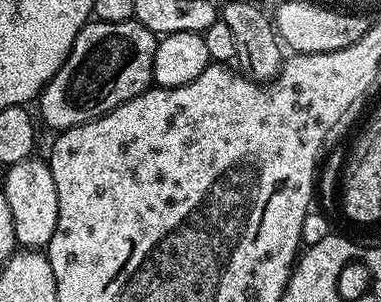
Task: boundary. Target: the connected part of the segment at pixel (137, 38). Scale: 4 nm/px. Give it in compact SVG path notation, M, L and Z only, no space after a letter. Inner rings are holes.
M91 19L76 34L76 42L60 70L48 81L36 101L37 115L55 133L67 132L72 126L92 122L116 106L136 98L151 87L152 62L158 40L155 33L137 20L104 22Z

